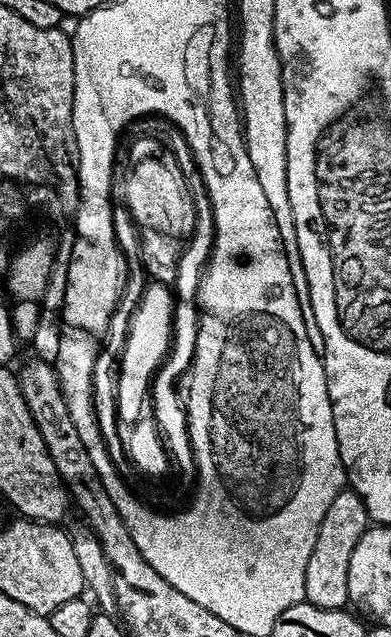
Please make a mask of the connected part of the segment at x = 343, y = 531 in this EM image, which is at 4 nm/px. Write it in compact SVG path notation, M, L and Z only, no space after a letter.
M343 490L335 494L335 502L327 506L327 514L323 514L323 526L319 526L319 534L315 538L315 550L311 550L311 558L307 558L307 582L305 583L305 600L320 608L344 609L350 603L348 594L348 571L351 554L371 527L367 514L367 506L363 506L363 498L351 490Z

